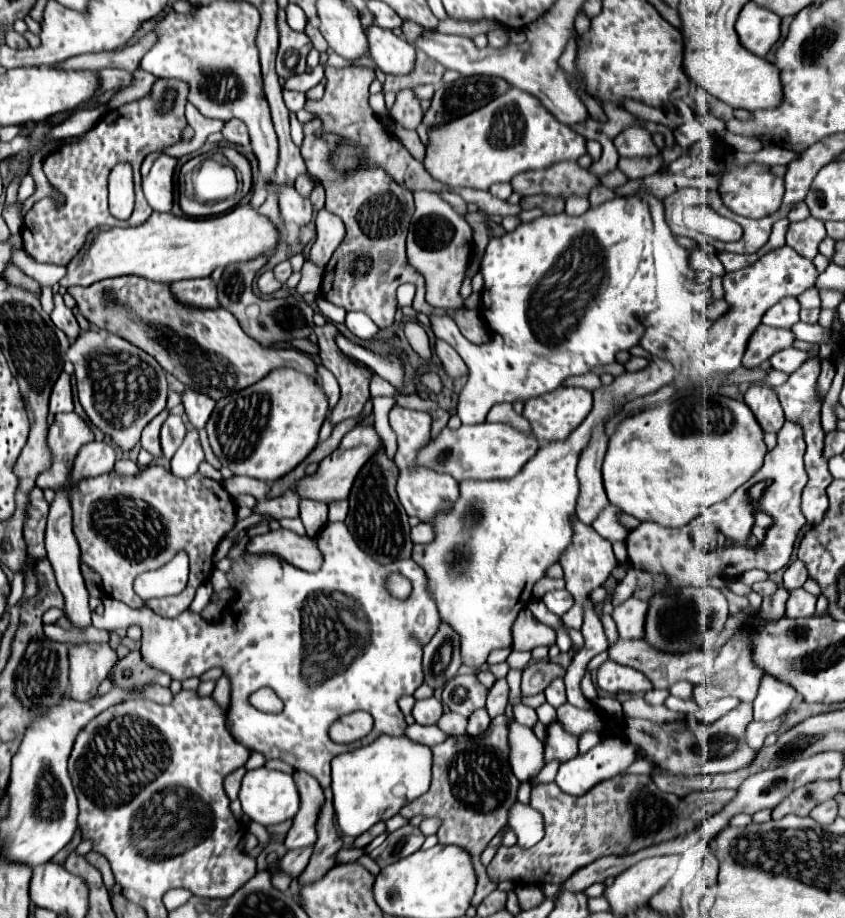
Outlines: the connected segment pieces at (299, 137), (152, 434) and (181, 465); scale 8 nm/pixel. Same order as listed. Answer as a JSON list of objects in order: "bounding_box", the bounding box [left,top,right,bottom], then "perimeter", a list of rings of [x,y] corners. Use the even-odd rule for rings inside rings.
[{"bounding_box":[290,111,304,147],"perimeter":[[[290,111],[290,129],[291,129],[291,137],[293,142],[298,146],[301,147],[304,133],[303,133],[303,125],[299,123],[296,114]]]},{"bounding_box":[141,409,169,459],"perimeter":[[[163,409],[141,433],[141,447],[147,449],[155,459],[161,457],[161,445],[159,445],[159,429],[163,421],[169,417],[169,409]]]},{"bounding_box":[171,429,203,477],"perimeter":[[[191,429],[187,431],[181,447],[171,459],[171,471],[177,477],[191,477],[193,473],[197,473],[201,461],[203,461],[203,449],[199,445],[199,433],[197,429]]]}]

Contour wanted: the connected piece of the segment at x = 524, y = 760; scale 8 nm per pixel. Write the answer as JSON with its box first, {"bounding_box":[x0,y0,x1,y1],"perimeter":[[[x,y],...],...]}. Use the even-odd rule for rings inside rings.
{"bounding_box":[509,721,543,781],"perimeter":[[[511,721],[509,725],[509,765],[519,781],[529,781],[543,769],[543,745],[531,727]]]}

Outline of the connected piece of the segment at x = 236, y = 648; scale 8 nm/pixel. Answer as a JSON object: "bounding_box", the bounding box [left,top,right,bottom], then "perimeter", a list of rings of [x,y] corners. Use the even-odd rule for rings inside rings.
{"bounding_box":[93,523,441,787],"perimeter":[[[329,523],[317,535],[317,545],[323,553],[323,565],[317,573],[301,571],[273,555],[241,555],[233,567],[233,575],[237,575],[235,597],[223,607],[219,621],[205,621],[191,609],[185,609],[173,619],[167,619],[153,613],[153,609],[145,605],[133,609],[113,597],[103,597],[105,613],[93,613],[93,625],[107,631],[139,625],[143,631],[143,659],[151,667],[161,669],[179,681],[201,677],[205,671],[219,667],[231,683],[231,705],[227,709],[227,729],[231,737],[245,745],[249,751],[257,751],[265,759],[281,759],[293,765],[295,771],[305,771],[317,777],[321,787],[329,787],[329,763],[335,755],[357,749],[357,745],[369,745],[381,733],[405,733],[407,723],[397,701],[403,695],[413,695],[415,689],[423,683],[423,645],[433,639],[441,621],[437,607],[427,593],[425,571],[413,559],[393,561],[387,565],[377,563],[365,551],[361,551],[345,523]],[[391,573],[399,573],[411,581],[413,591],[405,601],[395,599],[387,591],[387,577]],[[261,687],[273,689],[283,699],[285,709],[281,713],[263,713],[249,703],[249,695]],[[359,709],[373,715],[373,731],[359,739],[359,743],[353,741],[341,745],[331,741],[329,727],[335,723],[335,719]]]}

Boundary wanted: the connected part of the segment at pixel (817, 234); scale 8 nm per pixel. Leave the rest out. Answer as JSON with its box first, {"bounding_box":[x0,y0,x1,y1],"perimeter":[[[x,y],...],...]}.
{"bounding_box":[787,217,825,259],"perimeter":[[[809,217],[801,223],[791,223],[787,231],[787,245],[807,259],[815,259],[815,255],[819,253],[817,247],[823,239],[825,239],[825,225],[815,217]]]}

